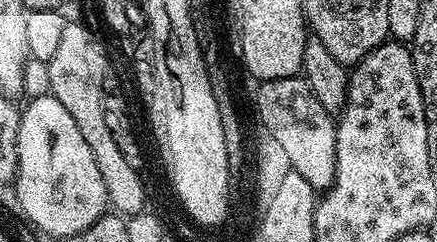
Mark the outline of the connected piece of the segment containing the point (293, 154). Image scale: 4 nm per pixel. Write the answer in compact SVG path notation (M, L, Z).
M289 76L288 78L265 80L259 86L256 94L256 108L258 116L266 128L265 133L270 135L280 144L289 167L302 178L306 178L308 184L316 192L325 192L334 184L336 170L336 128L335 117L324 106L320 105L315 92L308 86L305 77Z

